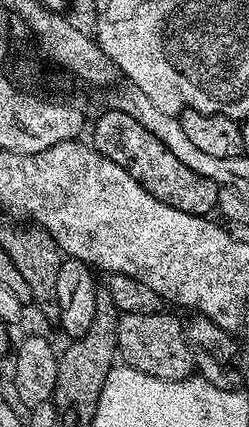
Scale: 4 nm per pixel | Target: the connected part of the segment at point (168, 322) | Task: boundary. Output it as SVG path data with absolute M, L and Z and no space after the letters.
M164 309L157 313L120 314L117 325L118 354L128 367L162 379L190 379L195 371L195 358L189 349L184 320Z

